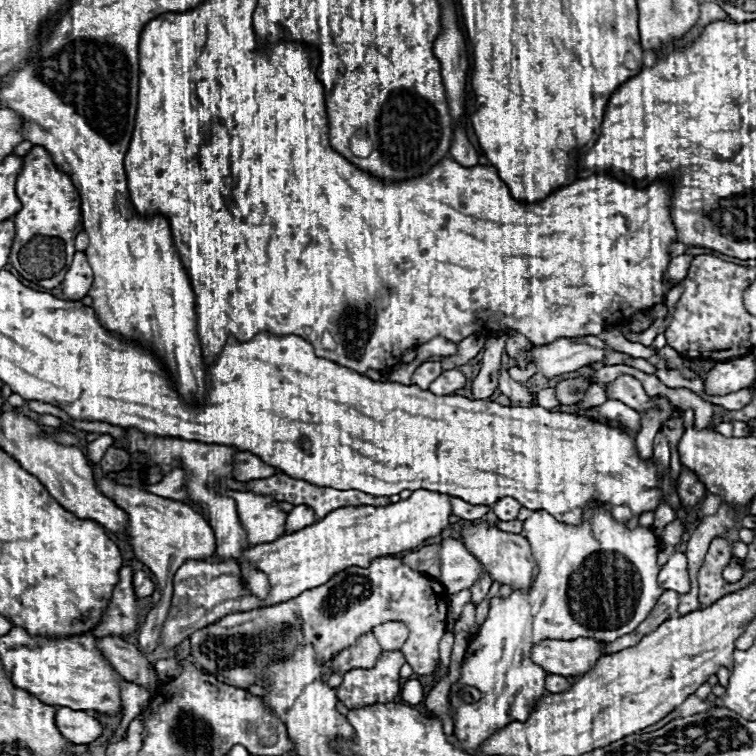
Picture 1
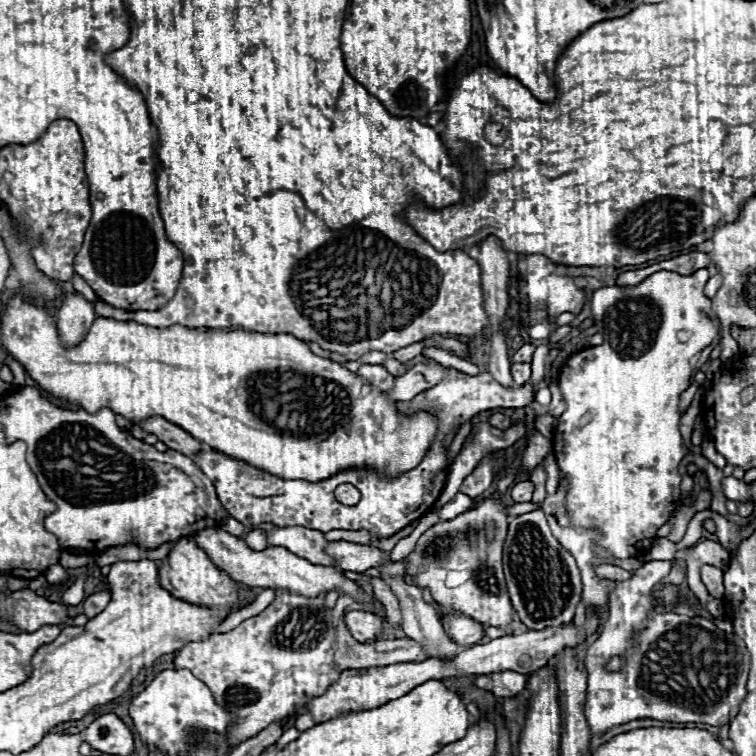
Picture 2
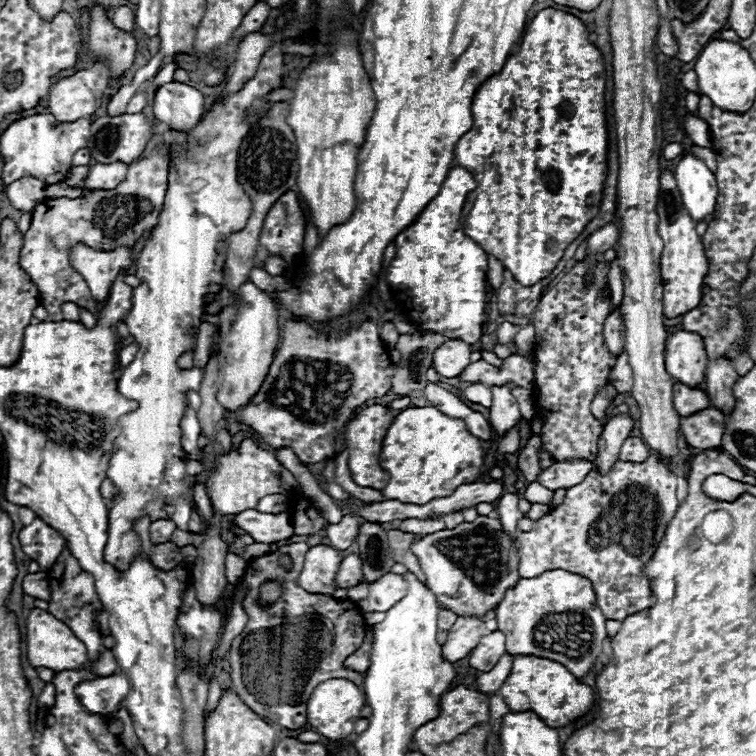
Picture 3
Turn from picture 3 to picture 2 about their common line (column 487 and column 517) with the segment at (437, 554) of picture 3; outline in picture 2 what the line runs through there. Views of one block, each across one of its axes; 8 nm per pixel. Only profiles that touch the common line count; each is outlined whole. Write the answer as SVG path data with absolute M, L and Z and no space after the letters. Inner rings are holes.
M540 508L510 518L502 564L512 606L528 630L542 630L548 626L556 628L558 624L572 622L574 608L582 594L580 570L576 568L574 558L552 536Z

